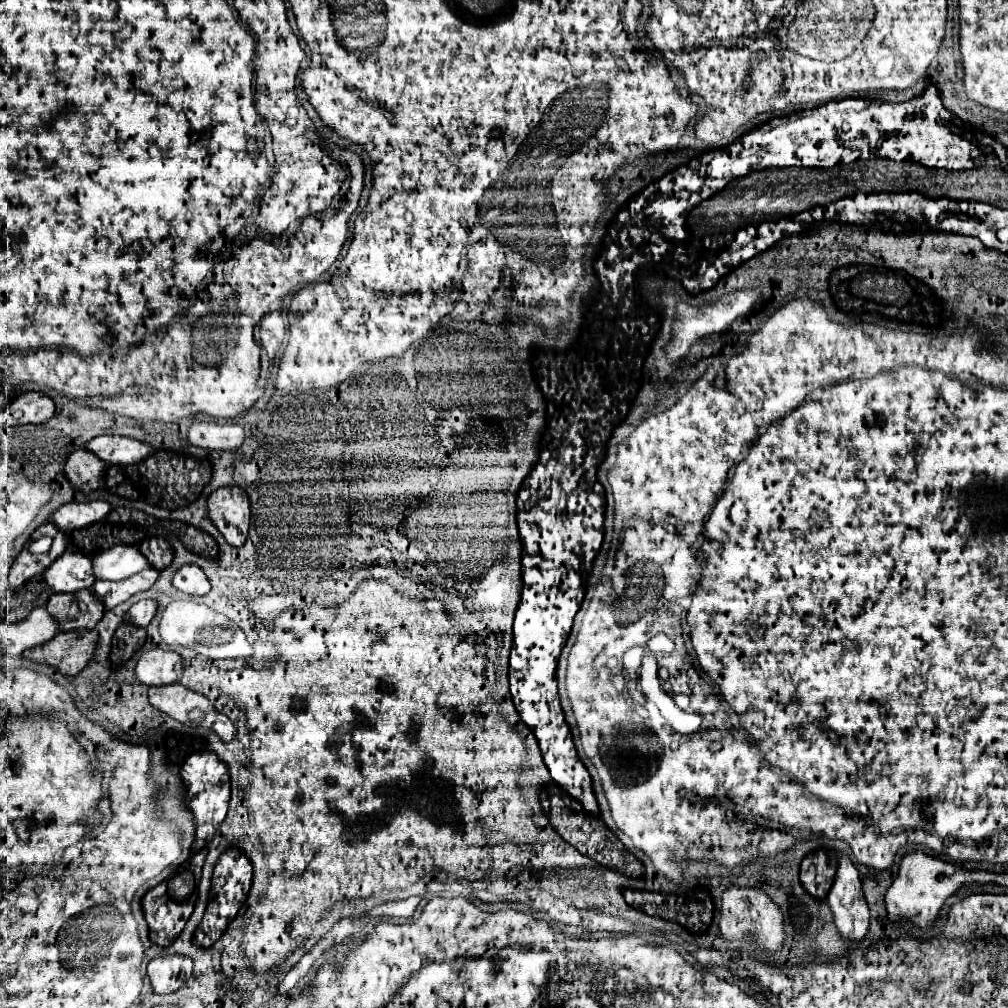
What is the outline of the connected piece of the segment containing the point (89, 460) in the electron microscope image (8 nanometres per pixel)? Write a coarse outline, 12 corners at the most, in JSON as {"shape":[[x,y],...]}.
{"shape":[[84,449],[70,453],[64,477],[76,491],[102,487],[104,463]]}

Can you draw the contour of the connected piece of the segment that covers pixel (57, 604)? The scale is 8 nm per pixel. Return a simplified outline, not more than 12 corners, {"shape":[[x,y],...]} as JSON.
{"shape":[[90,589],[56,593],[46,605],[58,631],[94,629],[104,605]]}

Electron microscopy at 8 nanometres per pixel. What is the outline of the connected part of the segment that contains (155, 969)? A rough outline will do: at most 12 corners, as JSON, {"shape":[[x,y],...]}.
{"shape":[[156,957],[148,979],[156,995],[172,995],[192,975],[192,959]]}

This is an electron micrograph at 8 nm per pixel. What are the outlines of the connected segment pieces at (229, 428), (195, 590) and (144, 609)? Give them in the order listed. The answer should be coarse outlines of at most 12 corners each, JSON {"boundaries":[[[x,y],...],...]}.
{"boundaries":[[[192,423],[194,447],[232,451],[244,441],[240,425]],[[182,565],[172,585],[188,595],[206,595],[208,577],[198,565]],[[138,601],[122,623],[146,627],[154,617],[156,601]]]}

